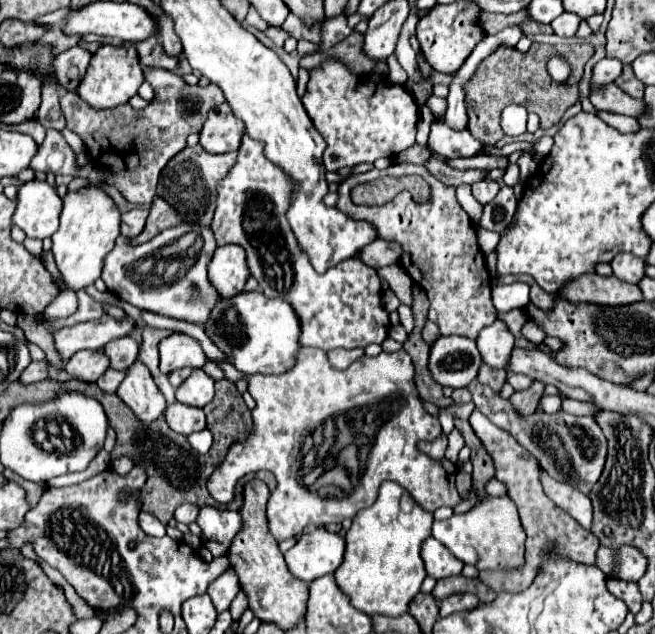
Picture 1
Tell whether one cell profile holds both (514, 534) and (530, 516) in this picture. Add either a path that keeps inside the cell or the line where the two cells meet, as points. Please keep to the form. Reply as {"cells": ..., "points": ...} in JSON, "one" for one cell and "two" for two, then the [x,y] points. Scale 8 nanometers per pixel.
{"cells":"two","points":[[479,570],[512,570],[520,568],[524,564],[527,535],[522,527],[516,504],[507,496]]}

